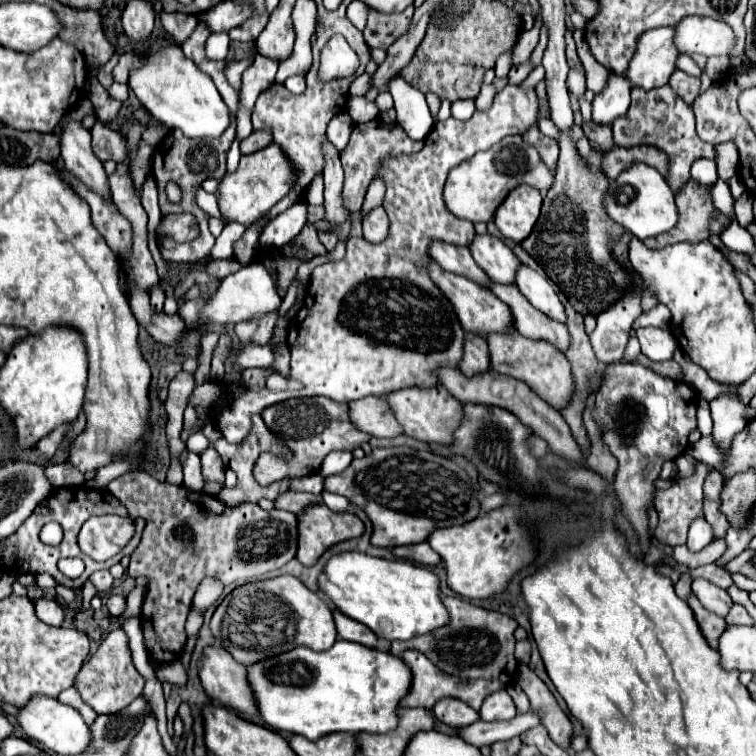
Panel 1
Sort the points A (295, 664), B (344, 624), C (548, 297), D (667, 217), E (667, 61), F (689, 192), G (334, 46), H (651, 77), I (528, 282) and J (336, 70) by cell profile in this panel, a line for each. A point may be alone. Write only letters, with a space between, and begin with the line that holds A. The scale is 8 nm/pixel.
A
B
C I
D
E H
F
G J

